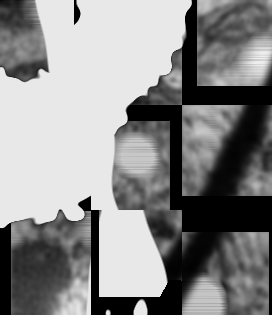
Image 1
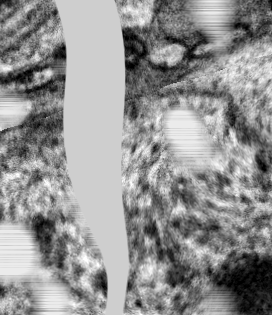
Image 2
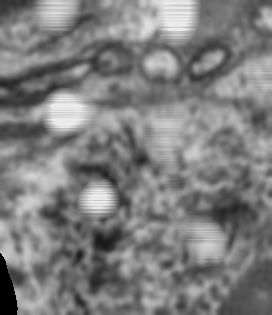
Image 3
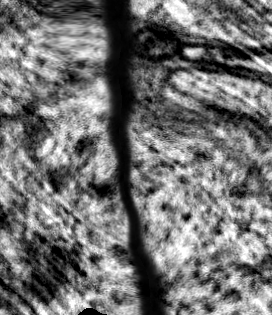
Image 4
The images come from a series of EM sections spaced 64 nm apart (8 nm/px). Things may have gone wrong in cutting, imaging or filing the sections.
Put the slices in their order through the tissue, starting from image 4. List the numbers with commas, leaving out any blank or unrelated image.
4, 2, 1, 3

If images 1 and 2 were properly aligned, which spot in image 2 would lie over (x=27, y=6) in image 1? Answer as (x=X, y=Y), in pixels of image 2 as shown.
(x=270, y=16)

